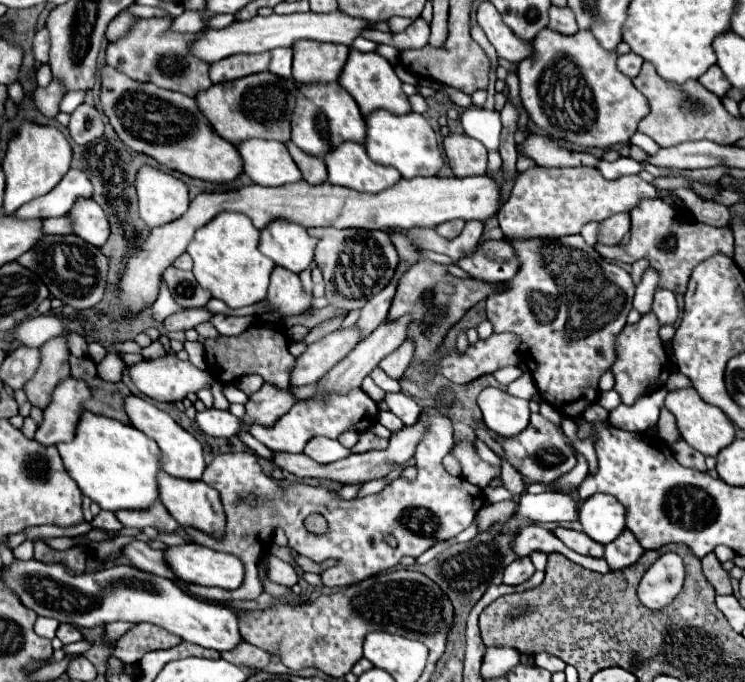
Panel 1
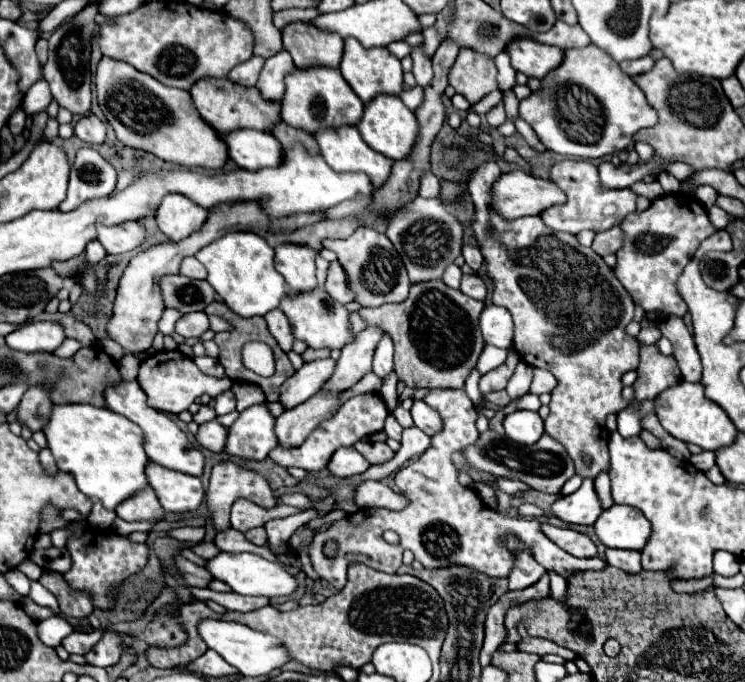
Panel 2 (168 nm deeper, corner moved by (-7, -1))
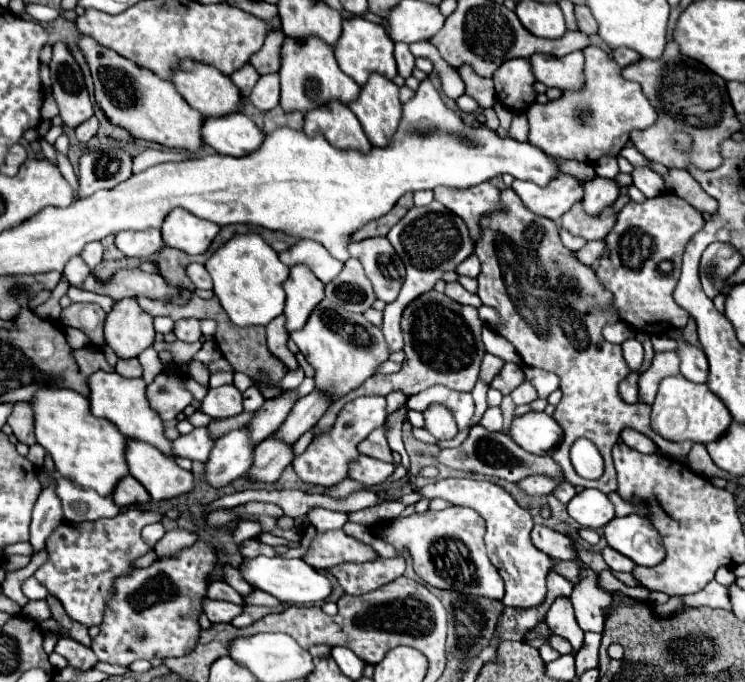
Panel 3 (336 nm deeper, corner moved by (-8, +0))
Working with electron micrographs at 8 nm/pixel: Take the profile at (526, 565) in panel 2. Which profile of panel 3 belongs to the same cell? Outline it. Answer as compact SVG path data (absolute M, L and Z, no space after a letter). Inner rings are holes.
M442 479L434 485L426 485L418 491L412 491L410 495L400 497L400 501L404 501L406 505L414 505L420 499L432 501L436 497L452 501L456 505L472 507L484 517L484 521L486 521L484 543L488 549L488 557L490 557L492 565L498 569L498 573L506 585L506 595L504 595L502 603L506 607L520 607L520 609L542 605L546 599L546 575L554 569L554 561L548 555L544 555L542 551L538 551L530 541L530 531L534 527L530 513L526 509L522 509L512 499L512 495L506 493L502 487L498 487L490 481L480 481L480 479Z

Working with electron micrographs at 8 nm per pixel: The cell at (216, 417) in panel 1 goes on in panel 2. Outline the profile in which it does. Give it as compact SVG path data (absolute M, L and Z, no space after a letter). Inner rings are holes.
M213 418L199 426L199 432L195 434L195 438L197 438L199 446L209 448L213 452L221 452L227 442L227 432L229 432L229 428L225 428L223 424L219 424L217 418Z

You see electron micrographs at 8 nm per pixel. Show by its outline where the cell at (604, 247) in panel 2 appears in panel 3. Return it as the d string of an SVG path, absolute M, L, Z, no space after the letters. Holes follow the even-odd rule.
M590 241L590 243L586 243L580 251L576 251L574 255L576 255L576 259L578 259L580 263L592 267L592 265L600 259L600 255L604 253L604 249L606 249L606 243L604 243L604 241Z

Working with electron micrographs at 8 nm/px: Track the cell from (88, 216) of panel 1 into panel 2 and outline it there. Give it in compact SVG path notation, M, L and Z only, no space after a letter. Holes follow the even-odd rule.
M127 222L119 226L99 224L97 240L107 250L107 254L125 254L137 248L145 238L145 230L139 222Z

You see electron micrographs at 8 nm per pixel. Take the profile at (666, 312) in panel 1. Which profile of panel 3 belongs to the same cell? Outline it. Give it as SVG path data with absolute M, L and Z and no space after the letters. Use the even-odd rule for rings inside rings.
M682 335L676 341L680 345L680 349L676 351L678 357L680 357L680 373L686 379L694 381L694 383L706 383L706 379L708 379L708 361L706 361L704 351L698 349L698 347L688 345Z

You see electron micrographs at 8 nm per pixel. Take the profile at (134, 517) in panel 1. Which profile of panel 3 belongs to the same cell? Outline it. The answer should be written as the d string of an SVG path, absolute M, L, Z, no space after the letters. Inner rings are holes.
M126 475L124 479L120 479L120 483L116 483L116 491L112 493L112 499L120 507L128 507L138 503L148 503L150 495L132 475Z

